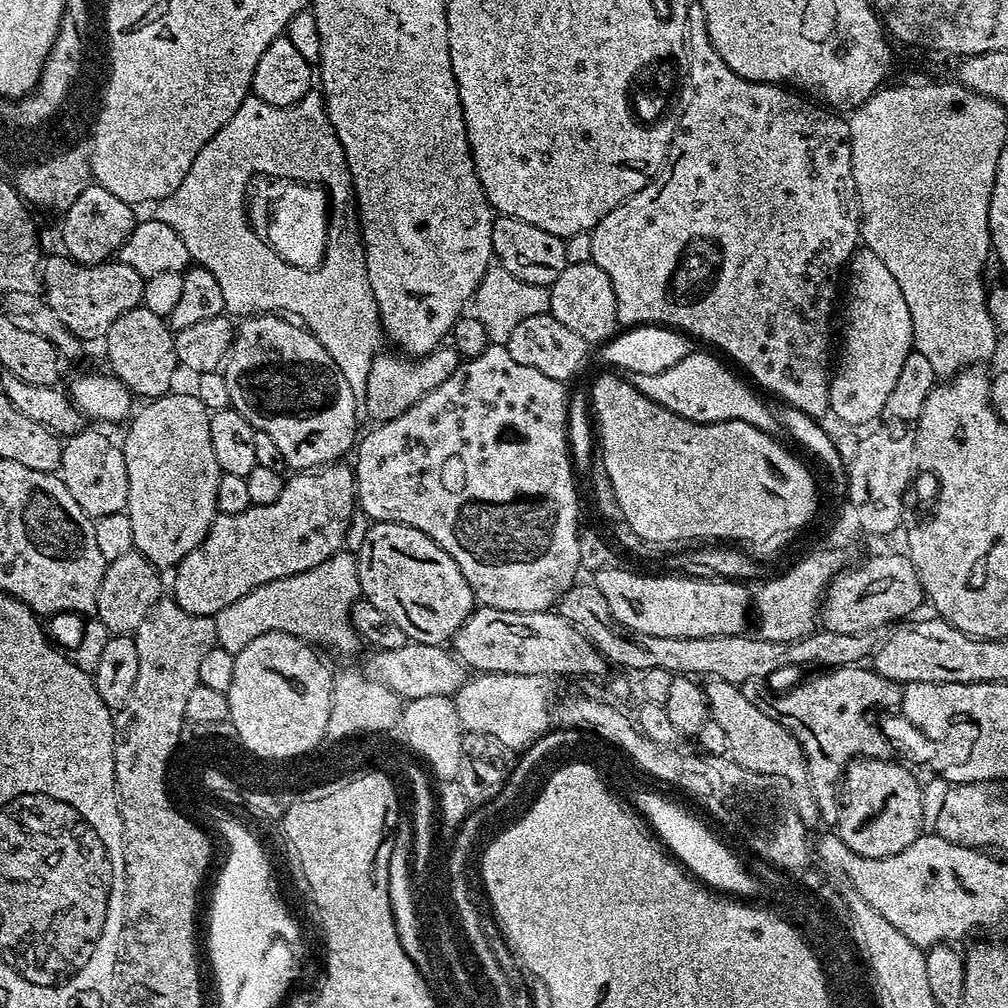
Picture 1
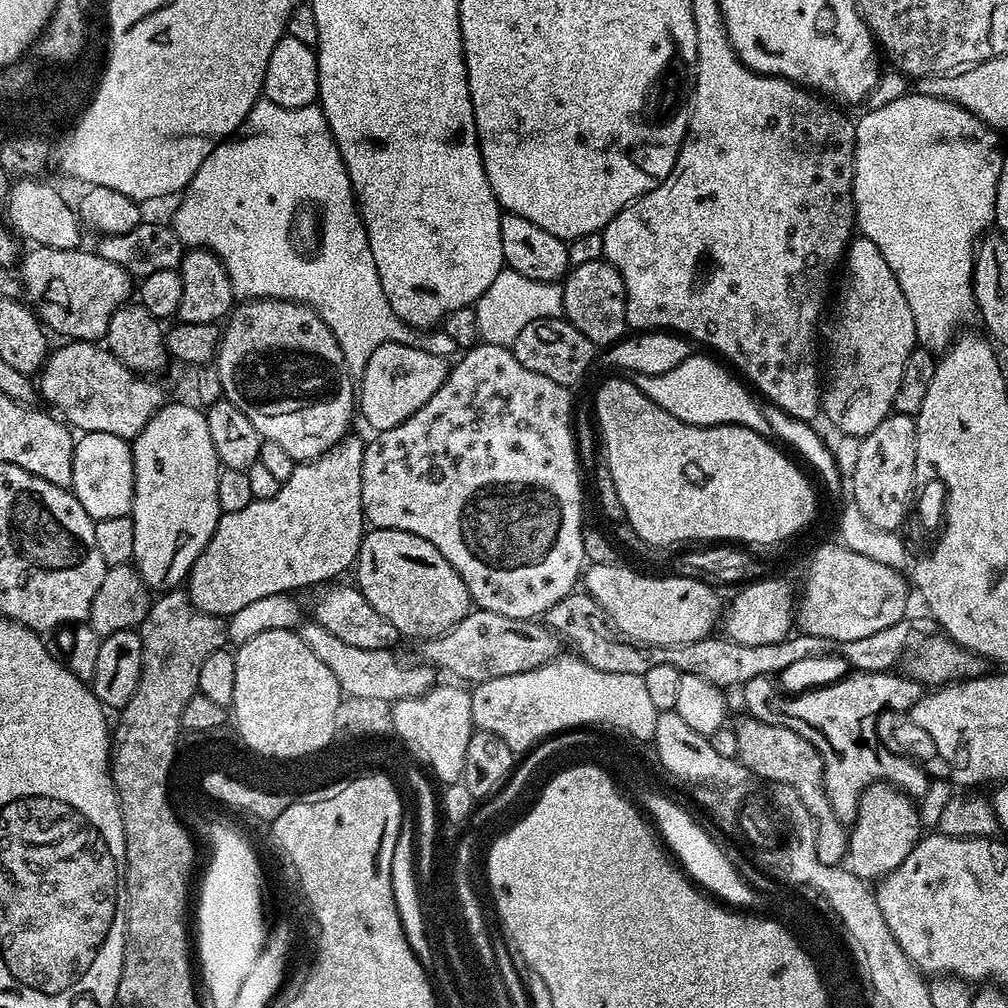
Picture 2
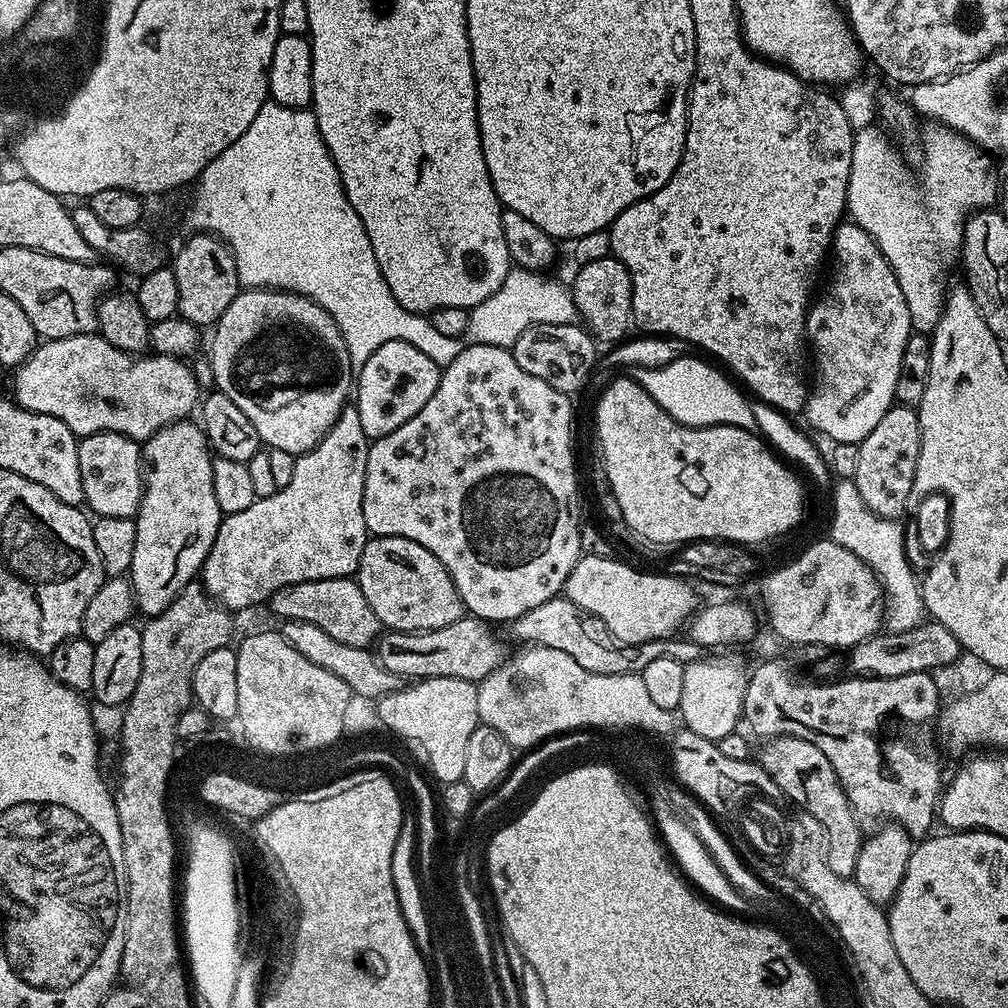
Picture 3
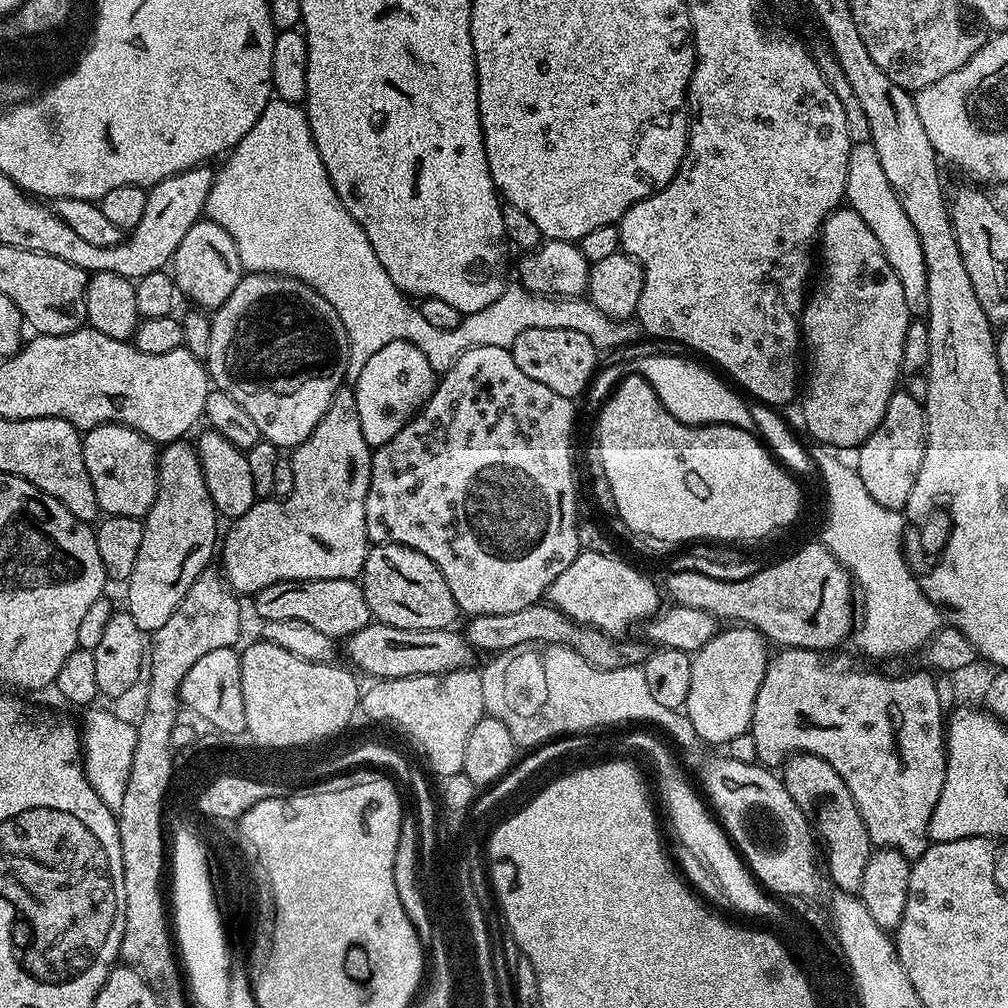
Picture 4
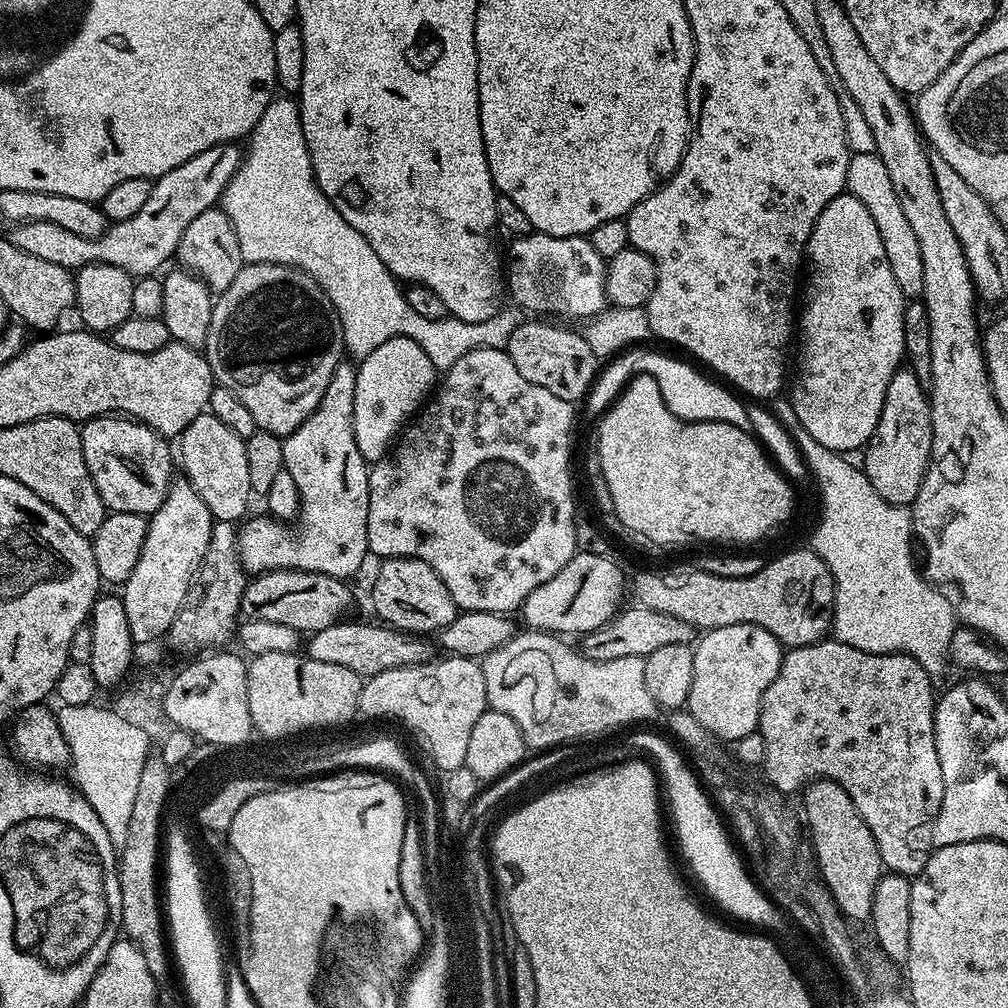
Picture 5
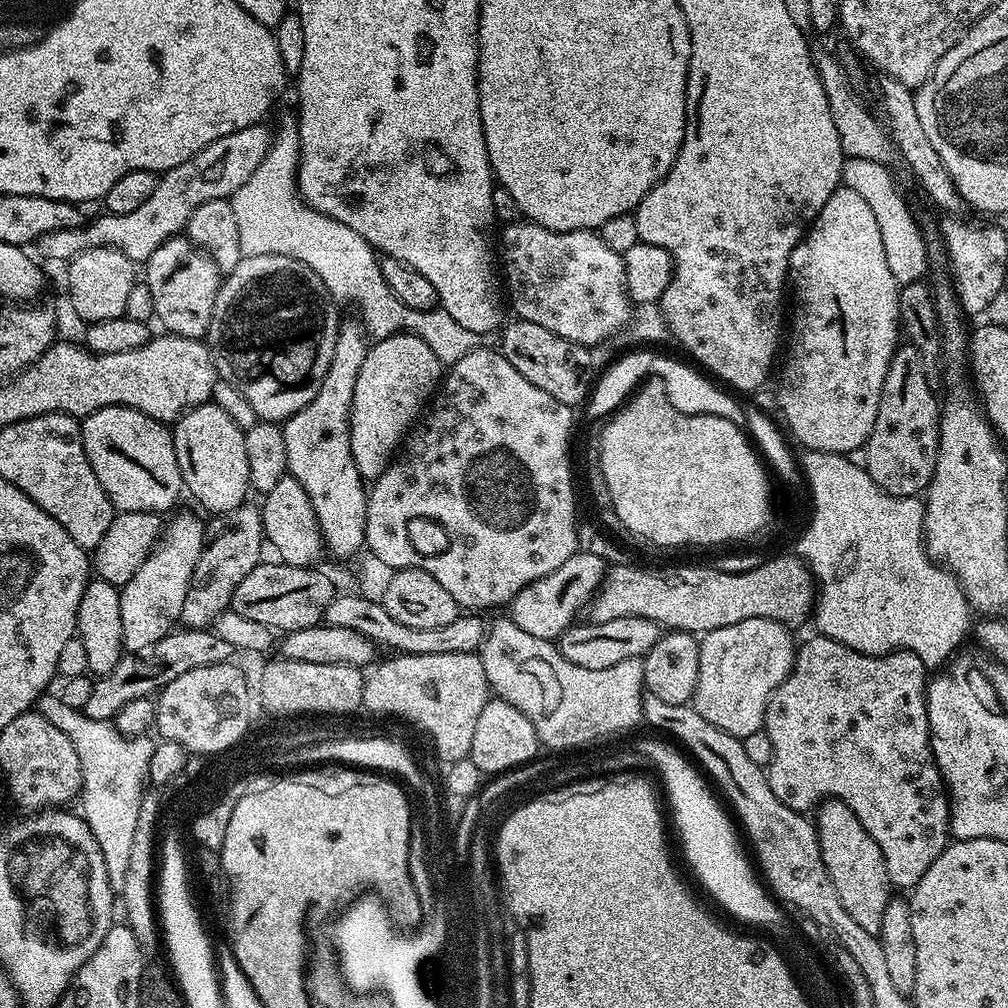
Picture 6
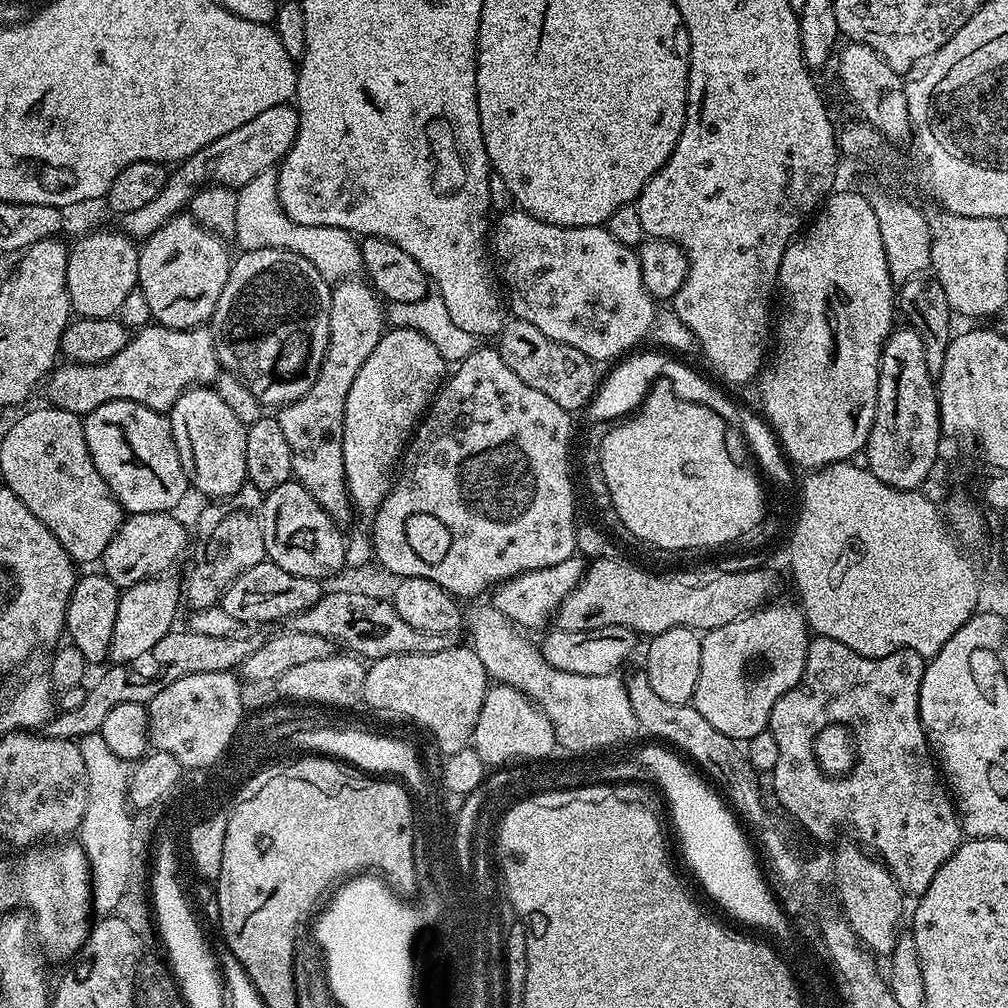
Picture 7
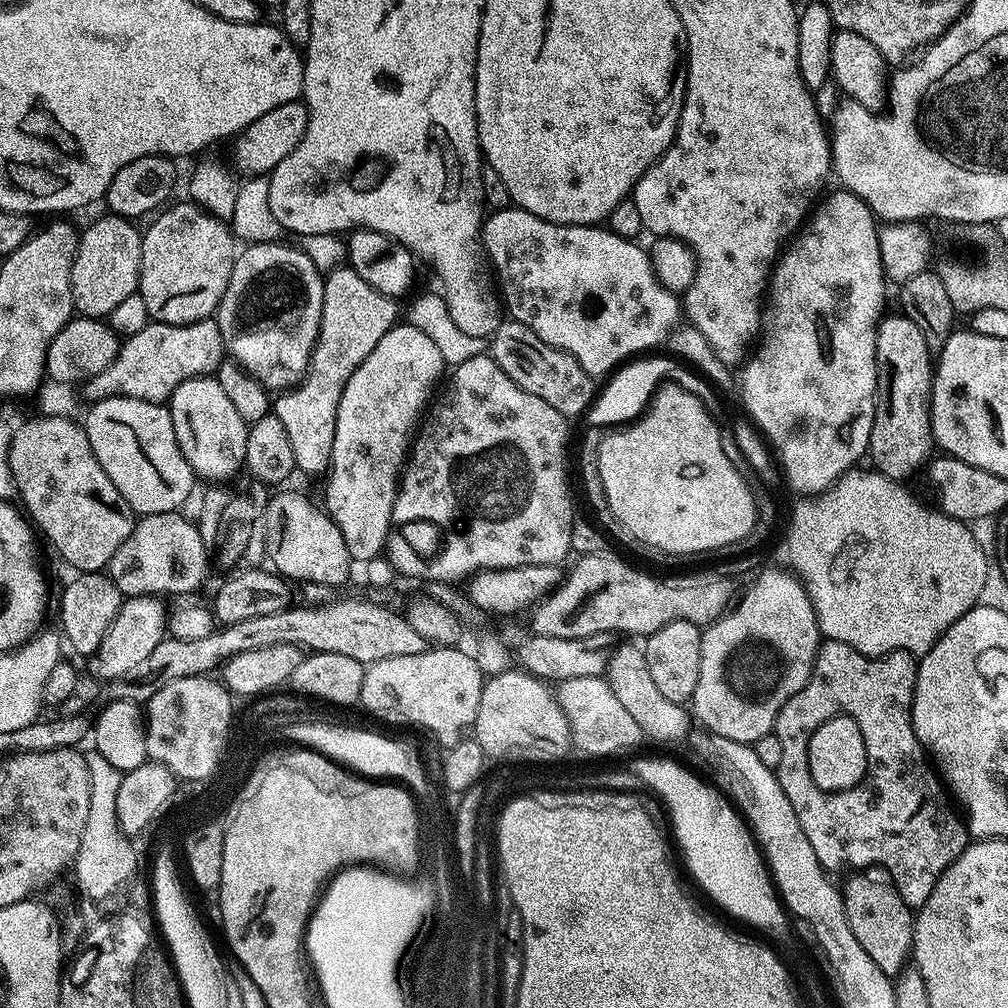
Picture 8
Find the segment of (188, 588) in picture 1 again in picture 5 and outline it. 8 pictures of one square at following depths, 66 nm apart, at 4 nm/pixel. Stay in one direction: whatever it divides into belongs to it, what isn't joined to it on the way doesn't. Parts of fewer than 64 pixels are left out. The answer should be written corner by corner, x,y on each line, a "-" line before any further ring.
355,363
339,364
314,414
310,414
298,430
283,437
284,471
294,478
294,486
298,486
300,495
299,523
289,526
268,514
253,515
243,525
245,528
239,529
236,542
245,572
259,574
279,568
293,568
299,572
349,578
363,566
364,559
369,559
370,464
362,458
362,450
358,450
358,442
354,438
356,370

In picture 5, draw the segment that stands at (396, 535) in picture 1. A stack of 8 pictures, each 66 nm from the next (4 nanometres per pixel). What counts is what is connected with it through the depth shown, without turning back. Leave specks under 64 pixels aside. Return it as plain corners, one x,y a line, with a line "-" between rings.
403,556
384,558
379,564
372,584
372,608
385,625
407,634
436,634
454,622
458,611
454,598
450,598
442,578
426,562

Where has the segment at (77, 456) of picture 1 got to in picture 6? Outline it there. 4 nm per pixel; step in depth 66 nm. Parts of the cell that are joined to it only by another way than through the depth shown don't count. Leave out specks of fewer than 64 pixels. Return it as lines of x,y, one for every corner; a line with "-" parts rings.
110,406
98,410
94,414
83,417
80,425
82,446
86,450
86,458
102,482
102,490
110,498
116,512
155,512
164,514
167,508
177,507
176,499
184,488
184,479
178,470
178,458
174,454
172,433
167,423
150,418
133,408
126,406

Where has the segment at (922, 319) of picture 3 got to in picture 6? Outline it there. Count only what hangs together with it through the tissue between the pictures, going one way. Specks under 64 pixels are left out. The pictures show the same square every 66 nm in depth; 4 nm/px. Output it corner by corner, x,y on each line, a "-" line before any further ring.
866,158
845,159
840,179
843,187
854,190
870,205
874,219
878,221
878,230
882,234
882,247
886,249
886,262
890,265
890,274
894,274
897,285
903,286
923,281
924,271
930,268
930,261
921,225
916,225
903,194
896,189
895,178
888,172
891,171
886,164
870,162

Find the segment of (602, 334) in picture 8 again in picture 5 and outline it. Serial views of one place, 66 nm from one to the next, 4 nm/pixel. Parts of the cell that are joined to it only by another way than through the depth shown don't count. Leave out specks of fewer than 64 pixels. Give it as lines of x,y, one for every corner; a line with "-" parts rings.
533,231
529,235
515,237
511,243
508,252
506,248
506,292
521,304
519,307
525,313
528,311
528,314
539,314
544,318
565,316
568,320
587,321
605,311
608,304
604,289
606,262
587,238
558,238

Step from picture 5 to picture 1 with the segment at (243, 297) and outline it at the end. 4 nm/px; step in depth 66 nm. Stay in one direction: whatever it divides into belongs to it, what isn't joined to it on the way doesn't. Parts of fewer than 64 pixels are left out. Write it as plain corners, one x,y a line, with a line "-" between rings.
261,314
241,319
236,328
236,338
233,341
232,349
228,352
228,359
222,365
222,373
226,380
227,389
230,392
229,402
231,408
238,414
242,414
242,418
246,418
246,422
250,422
256,431
265,432
270,434
270,438
274,438
274,442
282,450
282,458
289,469
319,470
325,466
331,466
343,461
345,459
344,455
347,452
349,455
353,451
354,445
358,440
354,390
350,390
350,382
346,382
345,376
342,375
342,370
336,365
334,358
330,358
330,354
326,352
326,346
322,346
322,342
318,342
316,335
309,332
303,323
293,322
280,314

